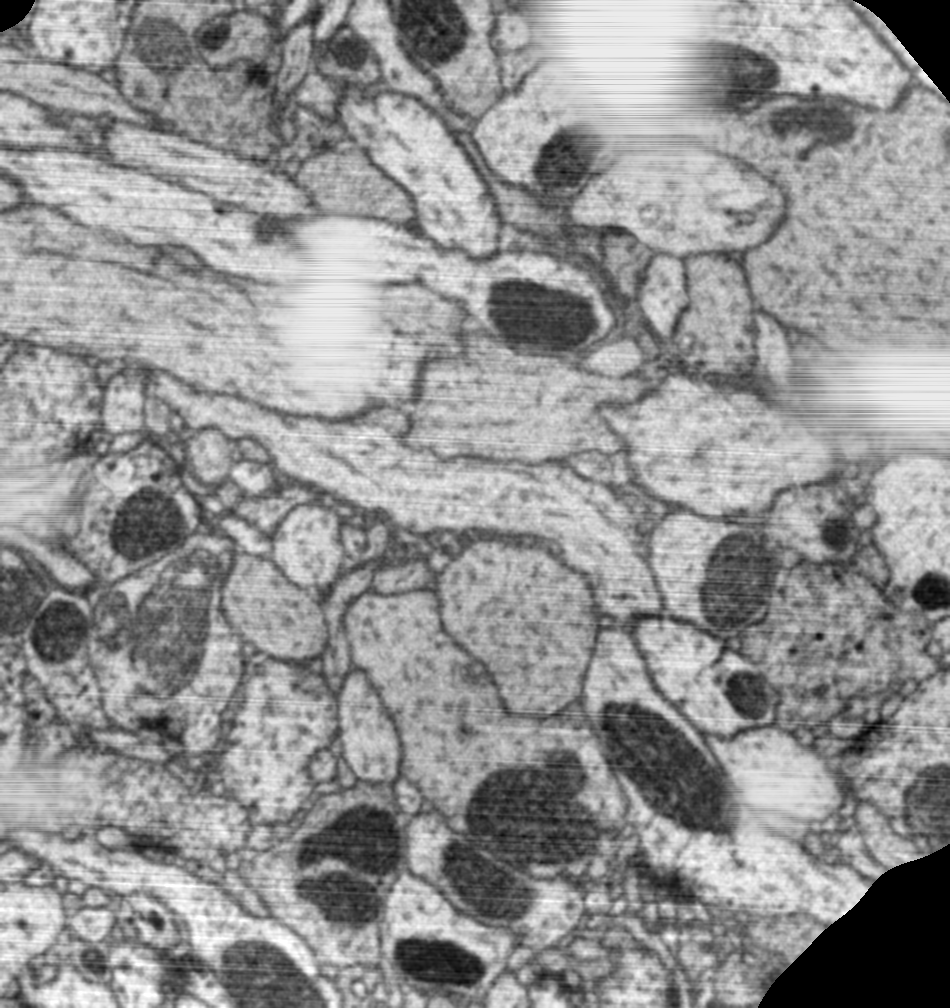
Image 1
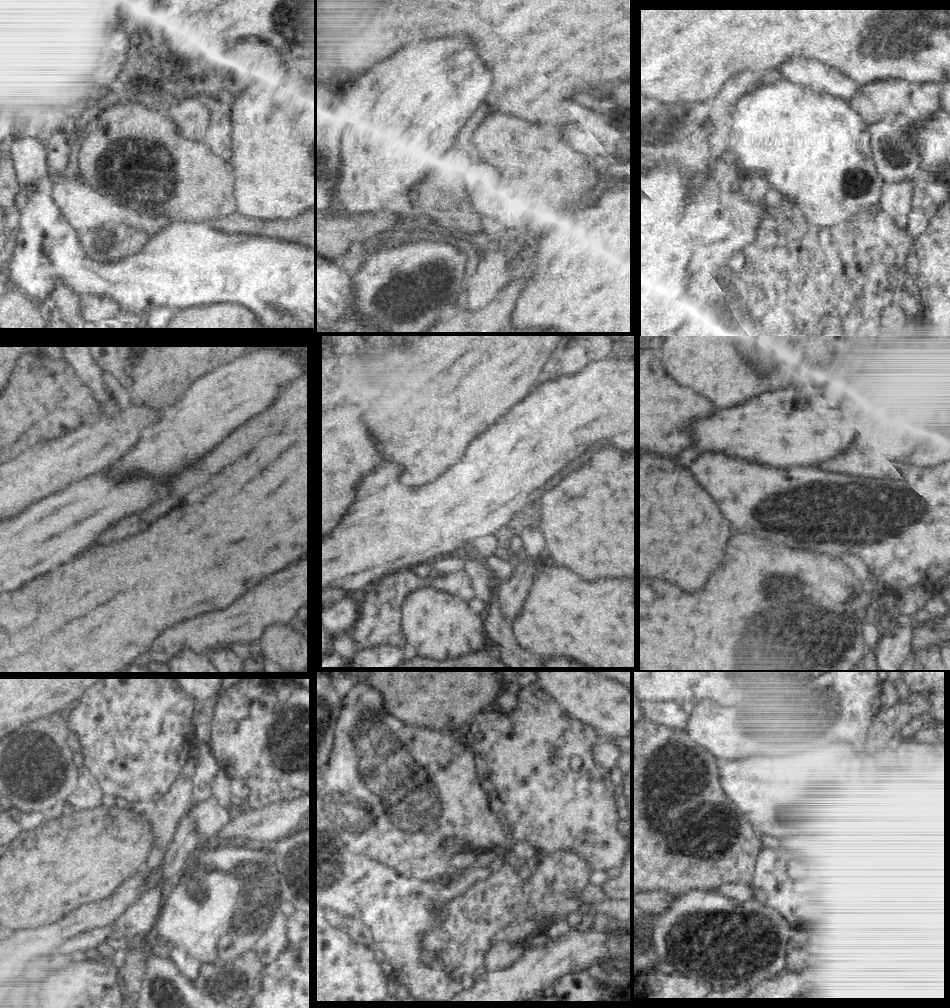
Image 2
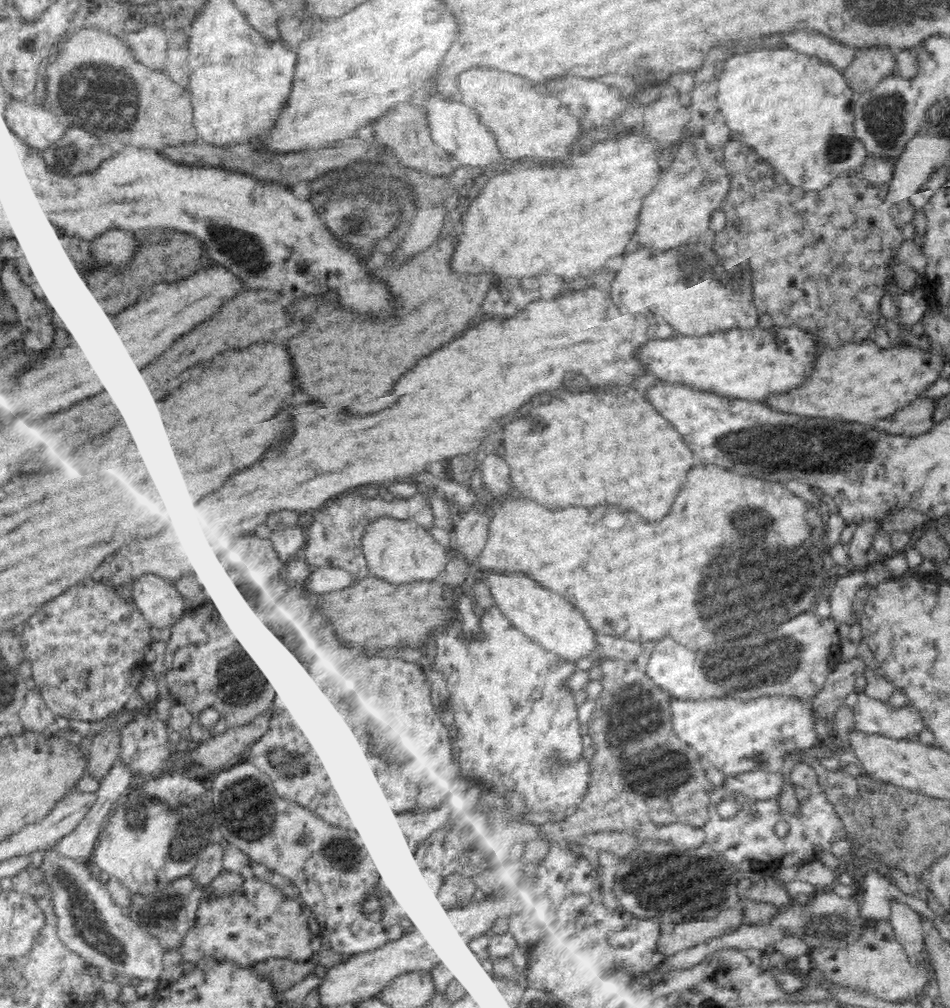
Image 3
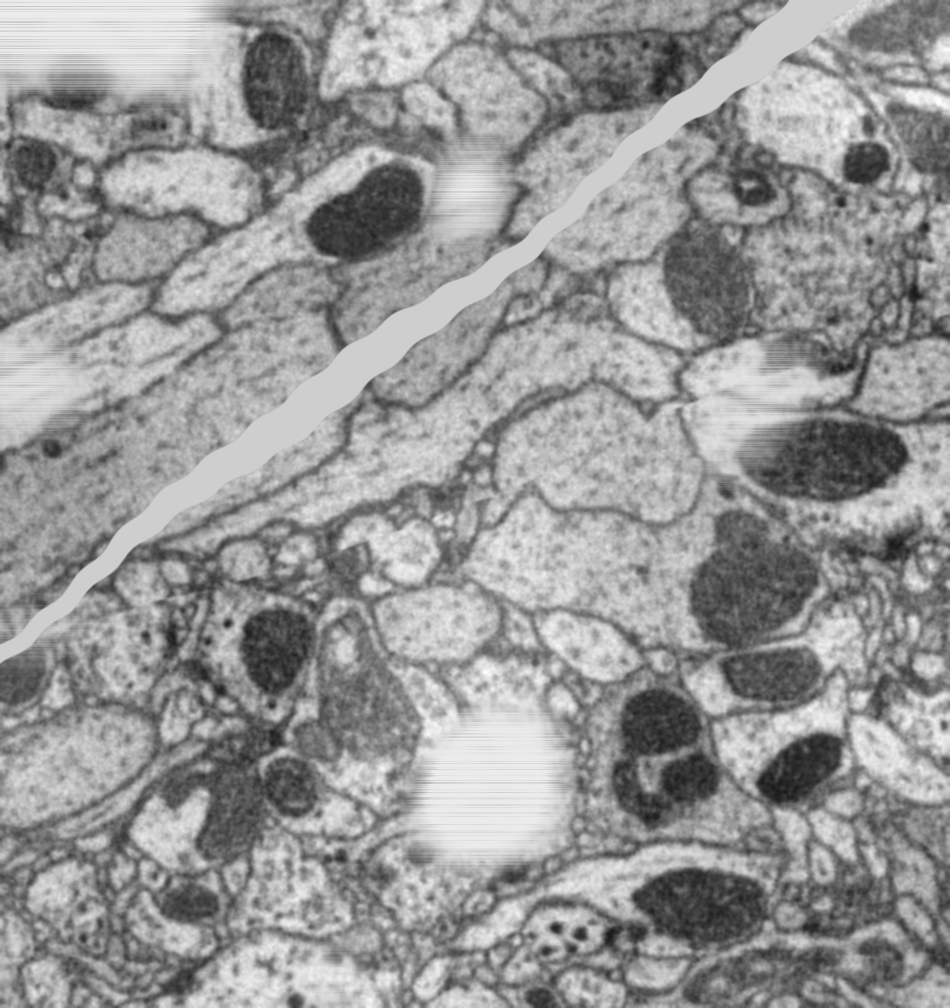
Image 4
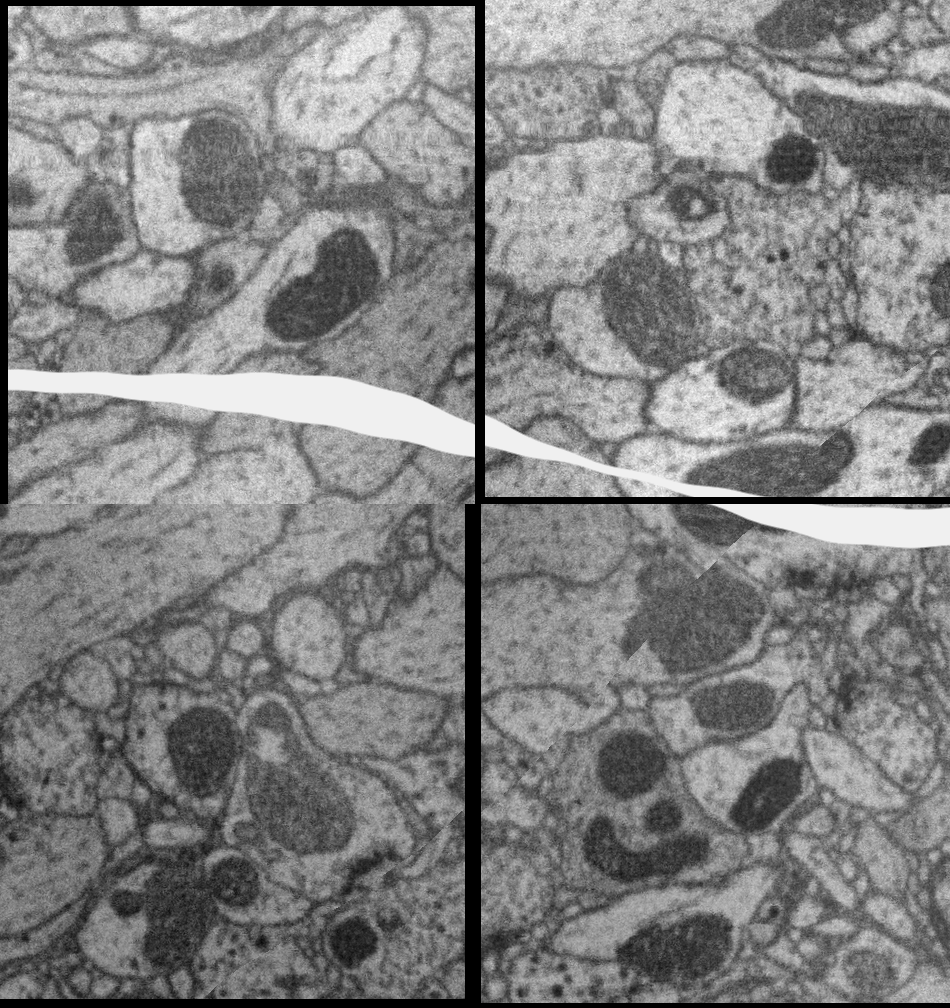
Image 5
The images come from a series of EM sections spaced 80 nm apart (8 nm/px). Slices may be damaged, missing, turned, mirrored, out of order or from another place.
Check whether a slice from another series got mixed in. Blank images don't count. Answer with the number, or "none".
none

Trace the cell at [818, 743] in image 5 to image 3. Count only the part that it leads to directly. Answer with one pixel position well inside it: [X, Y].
[926, 768]

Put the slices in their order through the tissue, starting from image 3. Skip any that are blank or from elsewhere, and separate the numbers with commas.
3, 2, 1, 4, 5

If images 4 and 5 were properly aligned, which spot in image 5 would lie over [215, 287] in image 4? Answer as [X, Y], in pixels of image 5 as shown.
[173, 421]

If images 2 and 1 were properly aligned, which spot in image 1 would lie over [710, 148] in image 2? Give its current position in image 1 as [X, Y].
[851, 459]

